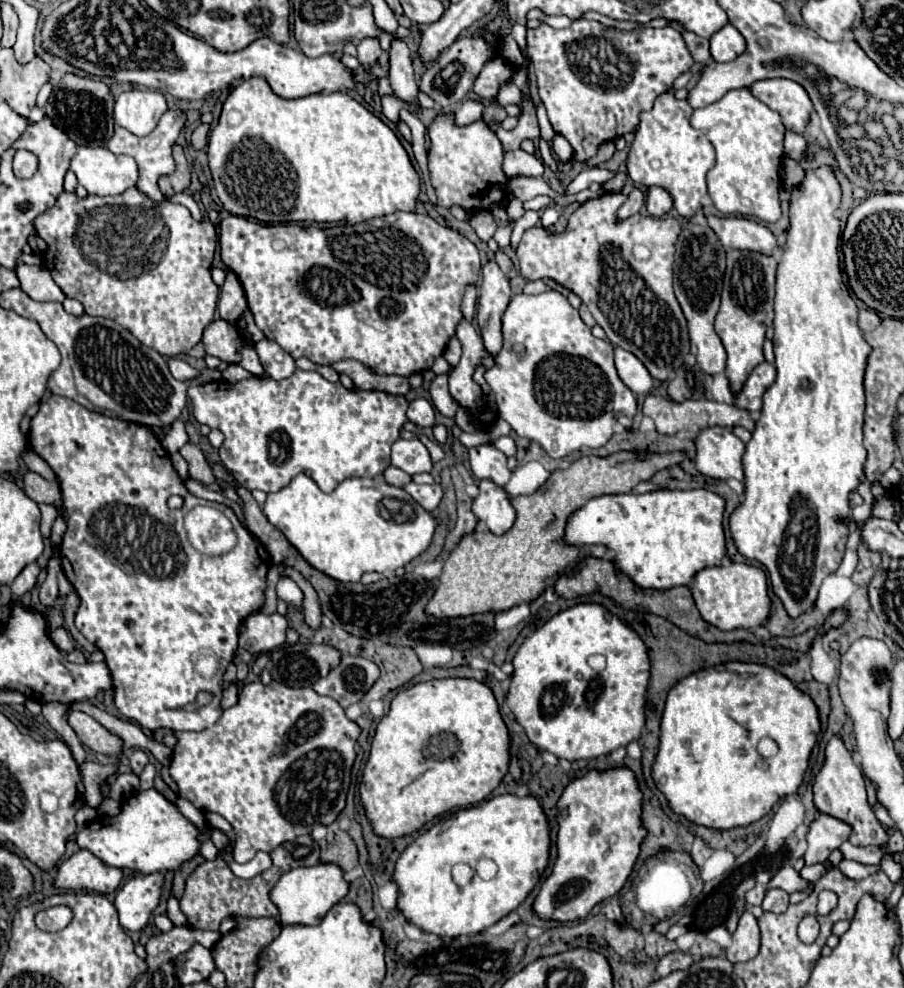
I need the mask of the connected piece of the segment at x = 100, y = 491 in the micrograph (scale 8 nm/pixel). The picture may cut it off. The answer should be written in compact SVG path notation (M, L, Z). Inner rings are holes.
M51 395L31 421L29 441L33 451L51 465L61 483L69 531L63 535L59 555L63 571L81 599L75 627L105 655L105 663L113 679L115 707L121 715L137 721L149 731L203 731L215 725L223 713L223 675L203 679L193 667L193 653L209 649L217 655L219 663L225 663L225 669L229 667L237 651L241 621L253 611L259 611L265 603L265 581L271 555L263 543L259 543L259 539L239 523L231 507L197 499L185 489L161 441L145 425L113 419L89 411L67 397ZM171 495L183 497L185 503L181 509L171 511L167 507L167 499ZM195 505L213 505L231 519L239 537L233 551L221 557L207 557L191 547L183 529L183 517ZM199 691L211 691L213 701L203 707L193 707Z

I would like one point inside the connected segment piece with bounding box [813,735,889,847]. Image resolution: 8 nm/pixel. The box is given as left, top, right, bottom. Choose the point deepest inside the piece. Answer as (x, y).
(839, 789)

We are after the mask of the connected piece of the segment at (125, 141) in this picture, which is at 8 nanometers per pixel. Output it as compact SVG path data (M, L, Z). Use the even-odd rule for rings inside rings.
M169 109L169 111L161 117L159 125L157 125L147 137L137 137L137 135L129 133L129 131L123 129L123 127L115 127L115 133L113 133L113 137L109 139L109 143L107 143L107 149L109 149L111 153L131 155L131 157L137 161L137 165L139 165L137 189L139 189L143 195L147 195L149 199L155 199L157 202L167 200L174 203L181 203L181 205L185 205L185 207L191 211L191 215L195 221L203 221L203 215L201 215L201 211L199 211L199 207L197 207L197 203L193 201L191 195L176 194L171 197L163 197L158 187L158 180L161 175L169 175L171 171L175 171L175 161L173 161L171 149L173 149L173 145L175 145L175 141L177 141L177 137L179 137L183 125L185 125L185 113L183 113L181 109Z

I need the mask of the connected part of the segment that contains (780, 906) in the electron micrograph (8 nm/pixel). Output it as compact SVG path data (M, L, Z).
M771 889L771 891L767 891L761 907L771 913L783 913L787 909L787 905L789 905L789 893L783 889Z

